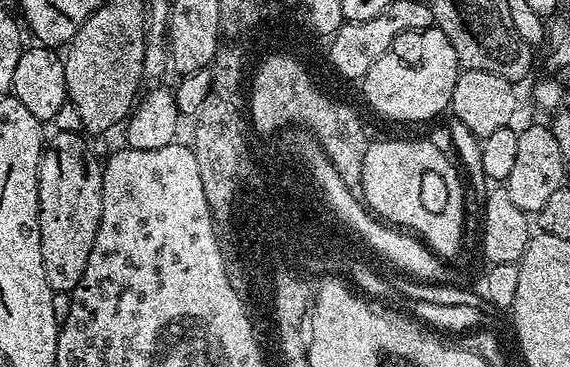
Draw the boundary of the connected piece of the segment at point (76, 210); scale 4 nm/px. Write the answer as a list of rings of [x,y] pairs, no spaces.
[[[54,131],[42,148],[38,170],[38,224],[40,253],[44,261],[44,277],[54,291],[67,293],[80,285],[92,241],[100,225],[102,212],[103,164],[86,148],[77,131]]]

